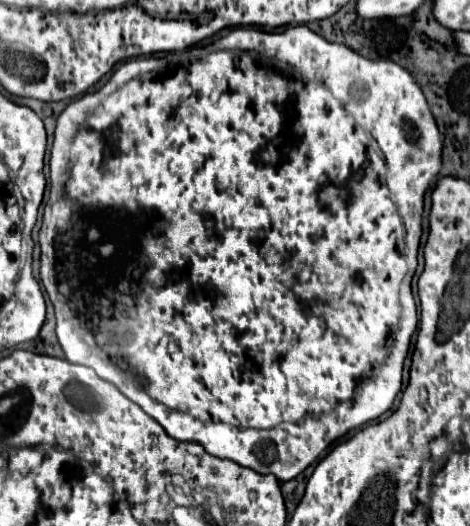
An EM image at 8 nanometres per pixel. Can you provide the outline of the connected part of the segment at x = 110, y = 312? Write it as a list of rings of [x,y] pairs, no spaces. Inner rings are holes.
[[[305,24],[283,32],[237,28],[209,48],[209,52],[203,48],[203,54],[193,50],[189,58],[167,56],[125,62],[101,90],[81,96],[61,112],[51,150],[51,194],[39,230],[41,280],[55,306],[57,338],[64,355],[61,360],[93,368],[103,380],[115,384],[153,416],[169,436],[199,442],[211,456],[233,460],[259,474],[273,474],[277,480],[287,482],[301,474],[331,442],[389,410],[401,388],[403,362],[419,324],[411,280],[423,234],[421,214],[425,192],[439,180],[443,168],[443,142],[435,144],[441,138],[439,128],[421,88],[405,68],[389,58],[371,60],[343,44],[331,44]],[[405,102],[413,102],[411,110],[405,108]],[[117,294],[131,296],[131,304],[127,304],[127,298],[117,302]],[[105,324],[119,324],[115,336],[107,334]],[[101,338],[111,338],[113,354],[123,352],[129,356],[129,362],[125,356],[115,358]],[[129,364],[143,384],[131,380]]]

